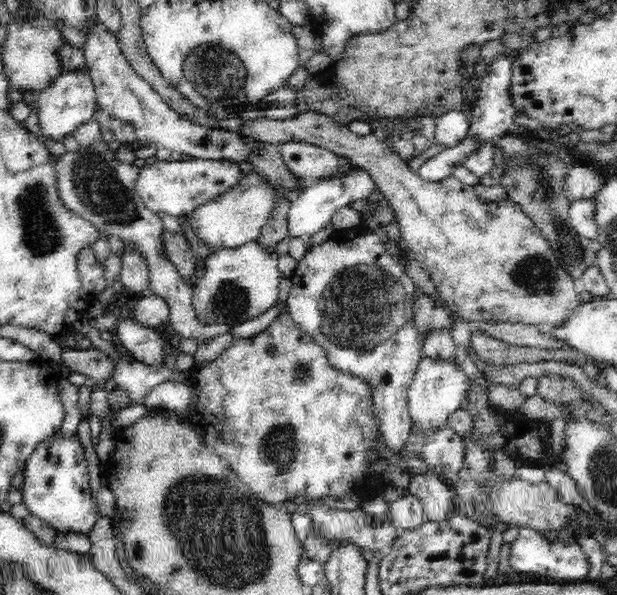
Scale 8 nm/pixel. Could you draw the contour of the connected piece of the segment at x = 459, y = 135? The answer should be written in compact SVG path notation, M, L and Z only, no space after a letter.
M454 109L441 114L435 120L435 143L443 146L453 147L468 134L470 125L466 111Z

